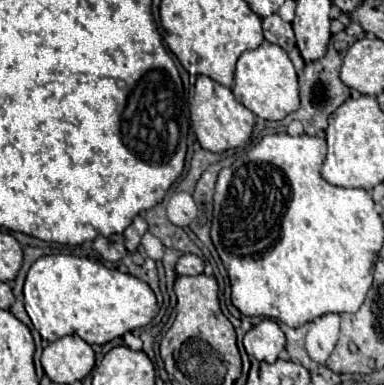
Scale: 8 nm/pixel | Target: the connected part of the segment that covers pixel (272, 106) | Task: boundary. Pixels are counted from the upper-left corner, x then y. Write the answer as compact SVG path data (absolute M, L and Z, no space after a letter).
M263 42L259 48L251 52L243 52L237 60L233 96L237 102L249 108L255 116L265 120L283 120L287 114L295 112L299 108L297 74L285 50L277 44Z

